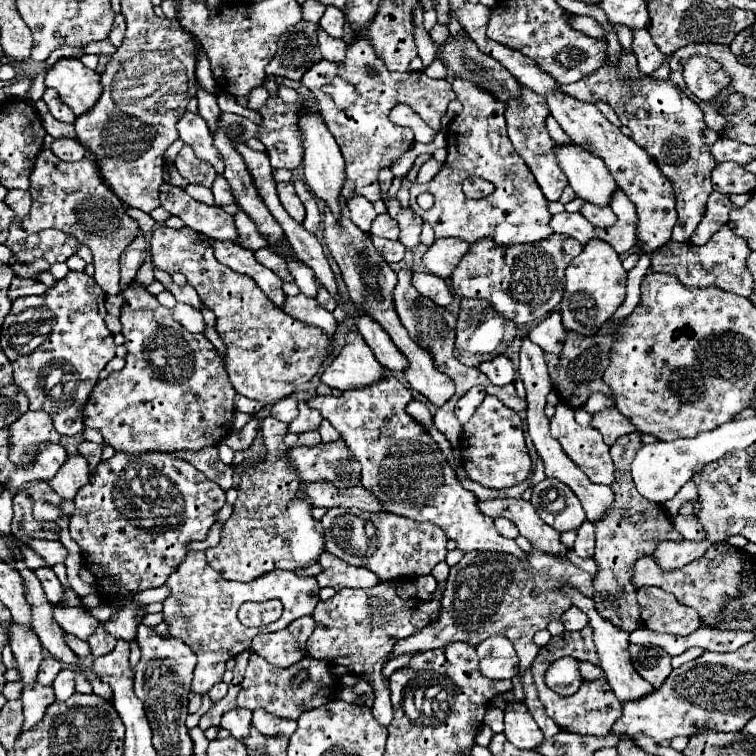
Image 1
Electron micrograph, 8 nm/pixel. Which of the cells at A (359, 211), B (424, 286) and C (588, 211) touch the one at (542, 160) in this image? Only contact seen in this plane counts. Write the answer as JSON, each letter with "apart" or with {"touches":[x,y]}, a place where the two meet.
{"A":"apart","B":"apart","C":"apart"}

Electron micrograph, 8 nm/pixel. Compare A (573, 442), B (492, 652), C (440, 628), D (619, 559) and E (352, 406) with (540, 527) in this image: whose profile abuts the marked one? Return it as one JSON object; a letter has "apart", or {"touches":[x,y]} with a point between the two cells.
{"A":"apart","B":"apart","C":{"touches":[549,553]},"D":"apart","E":{"touches":[483,512]}}

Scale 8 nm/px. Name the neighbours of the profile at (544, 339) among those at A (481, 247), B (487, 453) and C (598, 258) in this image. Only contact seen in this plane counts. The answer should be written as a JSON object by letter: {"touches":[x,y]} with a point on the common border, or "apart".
{"A":{"touches":[544,317]},"B":"apart","C":{"touches":[561,320]}}

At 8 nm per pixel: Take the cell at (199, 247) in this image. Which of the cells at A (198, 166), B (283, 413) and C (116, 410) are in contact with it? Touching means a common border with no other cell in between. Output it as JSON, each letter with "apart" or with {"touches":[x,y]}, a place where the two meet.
{"A":"apart","B":{"touches":[281,399]},"C":{"touches":[228,377]}}

